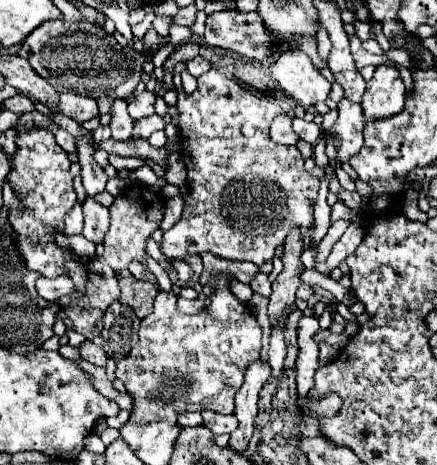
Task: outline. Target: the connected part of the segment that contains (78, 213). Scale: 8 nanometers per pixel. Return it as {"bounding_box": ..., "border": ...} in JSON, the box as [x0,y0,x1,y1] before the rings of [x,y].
{"bounding_box":[65,204,83,236],"border":[[[77,204],[65,218],[65,232],[67,236],[73,236],[73,234],[81,234],[83,230],[83,210],[81,210],[81,204]]]}

